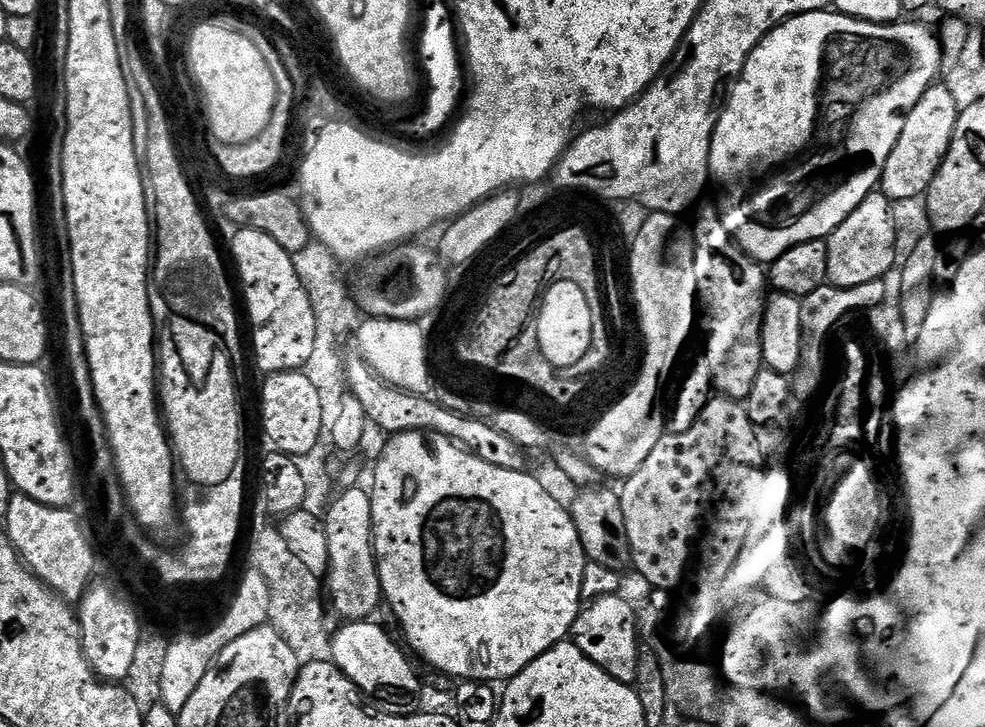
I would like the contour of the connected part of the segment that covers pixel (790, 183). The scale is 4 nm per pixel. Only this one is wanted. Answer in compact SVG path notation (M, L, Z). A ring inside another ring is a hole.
M835 10L823 12L807 12L801 16L792 16L771 32L748 56L742 74L731 85L726 96L726 103L721 111L720 120L712 135L708 171L713 181L720 183L720 204L718 211L724 219L726 230L732 239L739 244L747 256L757 260L761 266L771 266L786 250L798 246L802 242L824 240L832 235L832 231L840 225L853 210L859 206L871 192L877 191L882 170L886 166L886 158L890 158L890 150L894 150L894 142L902 134L902 126L906 126L906 118L914 106L926 94L926 90L937 83L936 76L942 69L942 53L940 37L924 24L875 24L862 22L844 16Z

